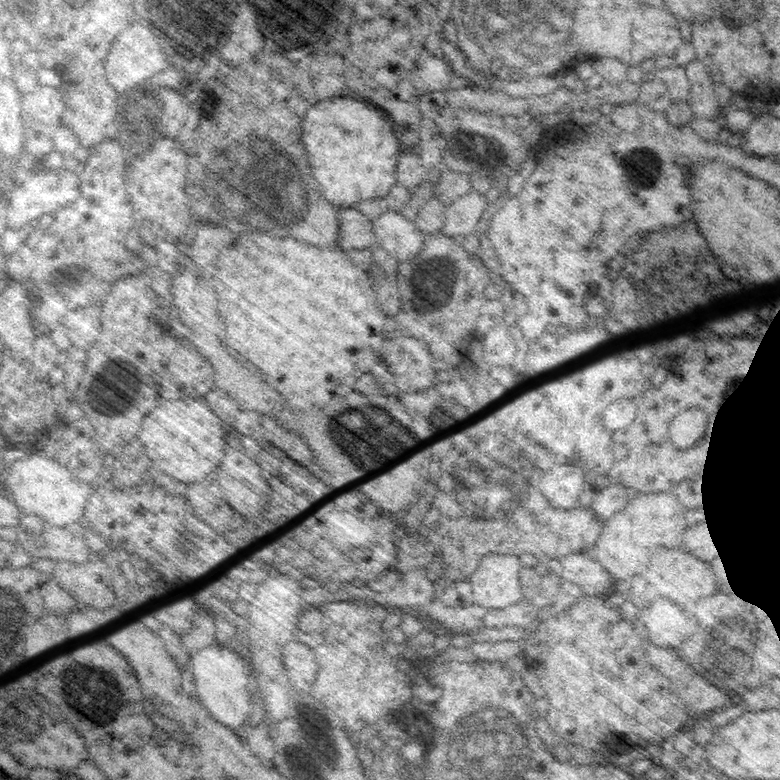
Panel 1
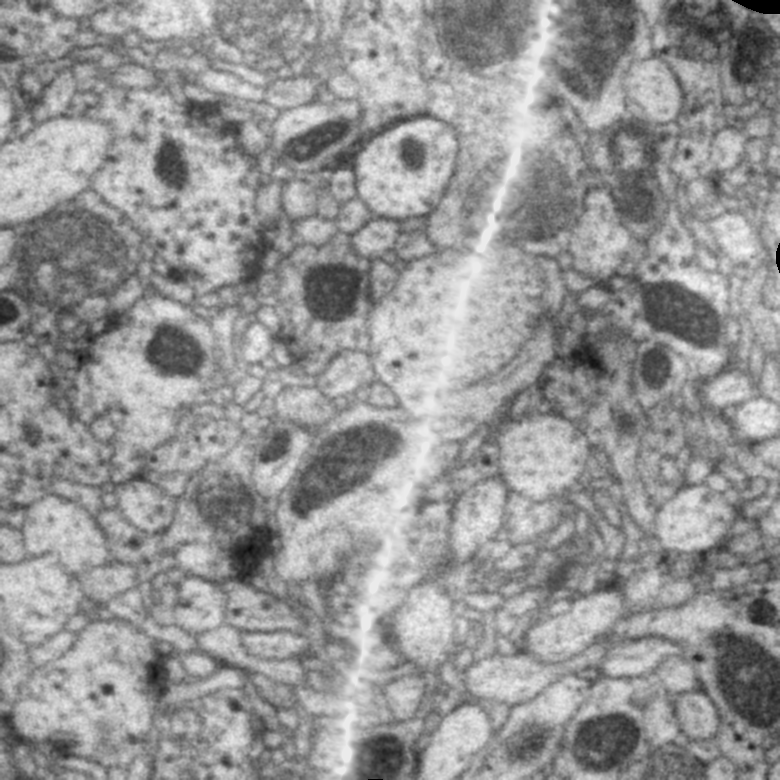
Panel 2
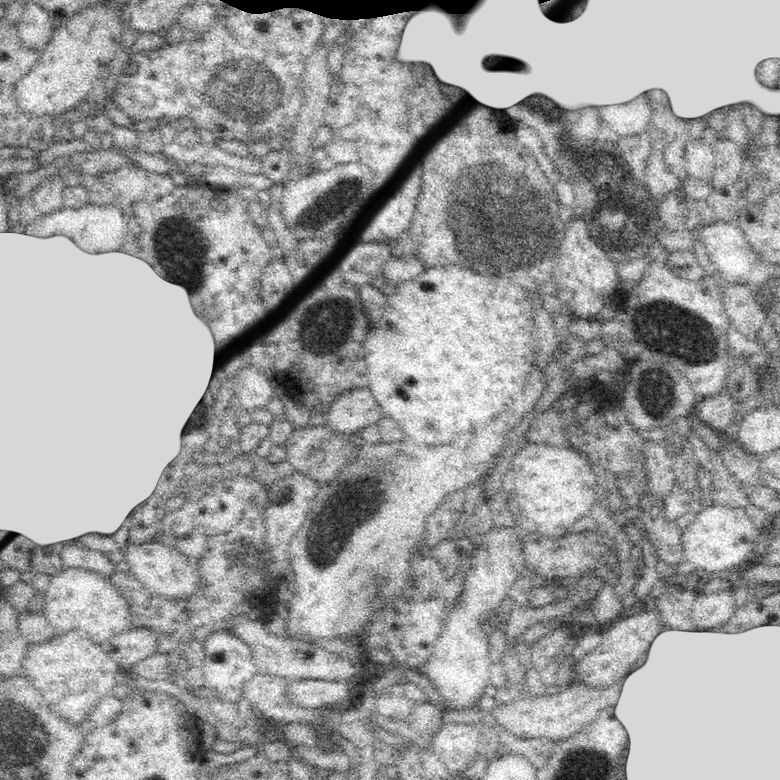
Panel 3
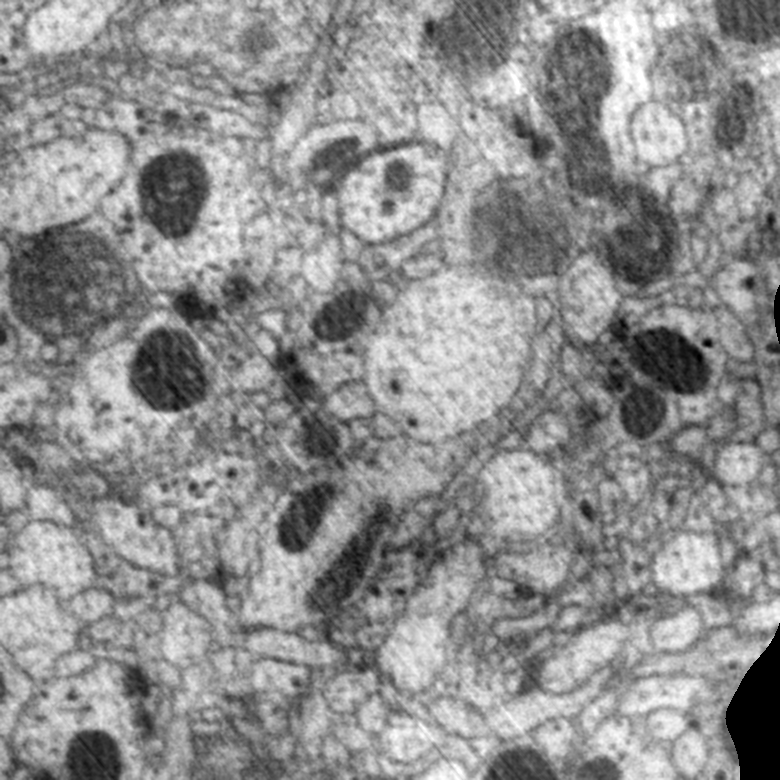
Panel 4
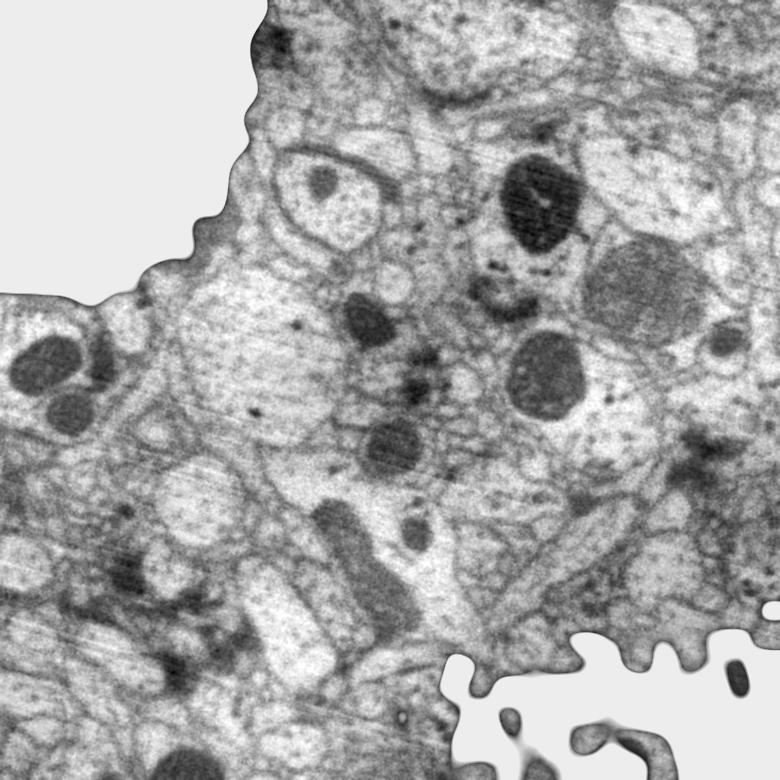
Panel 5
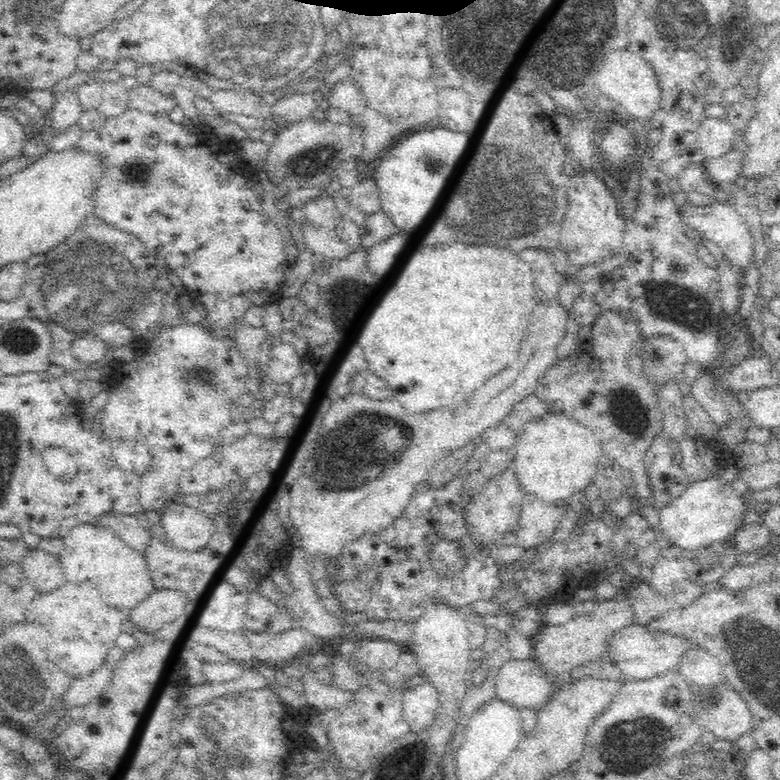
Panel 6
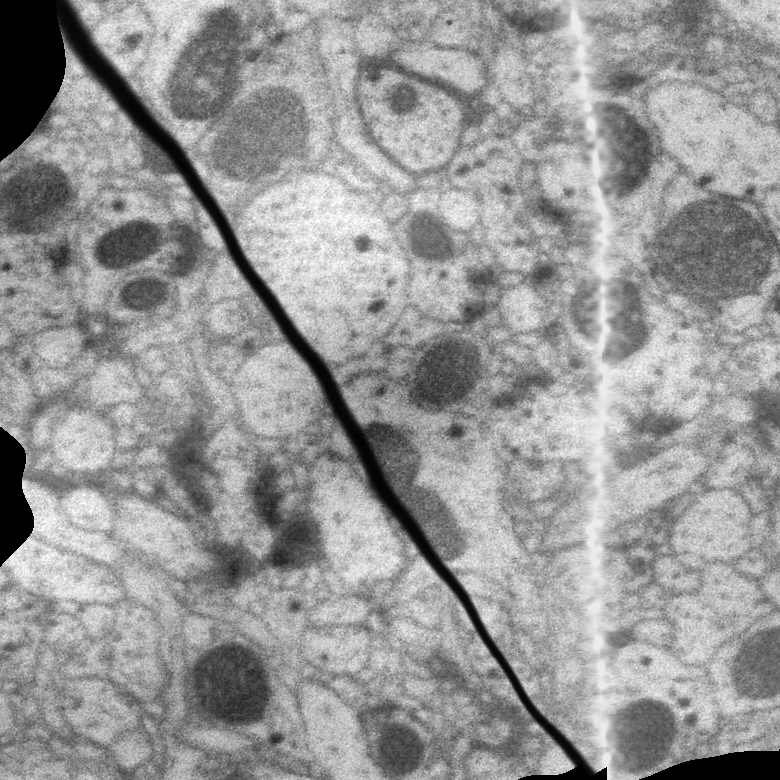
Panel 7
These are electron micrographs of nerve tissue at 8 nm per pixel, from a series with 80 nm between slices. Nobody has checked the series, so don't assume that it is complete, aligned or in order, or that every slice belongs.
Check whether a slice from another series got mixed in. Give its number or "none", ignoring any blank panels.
none

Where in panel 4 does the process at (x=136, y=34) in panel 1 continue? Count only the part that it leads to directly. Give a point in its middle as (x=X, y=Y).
(x=659, y=136)

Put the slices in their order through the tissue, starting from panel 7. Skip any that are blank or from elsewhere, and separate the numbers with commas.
7, 5, 4, 3, 2, 6, 1

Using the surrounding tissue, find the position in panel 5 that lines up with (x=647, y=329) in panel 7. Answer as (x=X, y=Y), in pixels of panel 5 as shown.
(x=583, y=377)

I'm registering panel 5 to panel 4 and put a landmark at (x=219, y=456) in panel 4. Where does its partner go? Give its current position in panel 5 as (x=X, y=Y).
(x=495, y=465)

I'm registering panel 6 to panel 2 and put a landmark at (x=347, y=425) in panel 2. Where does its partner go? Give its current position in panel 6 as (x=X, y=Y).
(x=349, y=420)

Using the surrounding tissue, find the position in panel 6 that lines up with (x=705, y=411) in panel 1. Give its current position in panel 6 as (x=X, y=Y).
(x=41, y=447)

